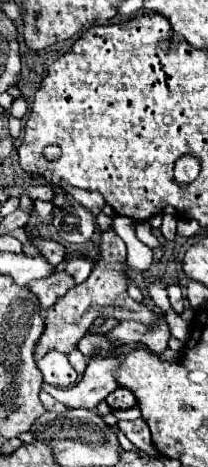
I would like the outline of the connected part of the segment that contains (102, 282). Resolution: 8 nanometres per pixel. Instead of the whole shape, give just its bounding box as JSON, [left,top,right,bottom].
[34,230,160,358]

